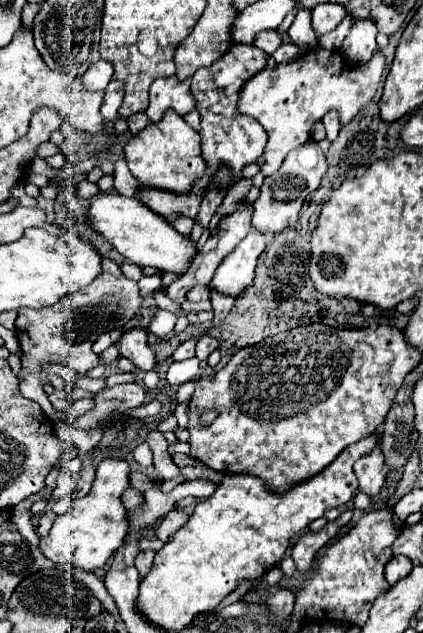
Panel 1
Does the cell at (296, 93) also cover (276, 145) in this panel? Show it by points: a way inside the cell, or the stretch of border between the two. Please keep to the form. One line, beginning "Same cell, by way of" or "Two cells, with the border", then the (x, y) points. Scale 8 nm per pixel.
Same cell, by way of (294, 118)

